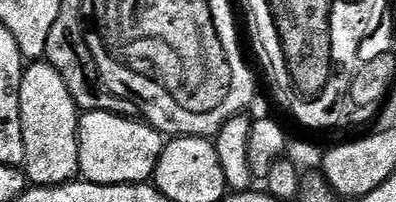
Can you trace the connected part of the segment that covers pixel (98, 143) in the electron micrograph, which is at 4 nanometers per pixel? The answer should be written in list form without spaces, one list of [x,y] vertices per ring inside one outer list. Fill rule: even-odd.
[[[87,112],[80,117],[77,125],[79,138],[79,162],[81,176],[91,184],[143,184],[157,169],[163,147],[162,133],[137,118],[116,116],[110,112]]]

